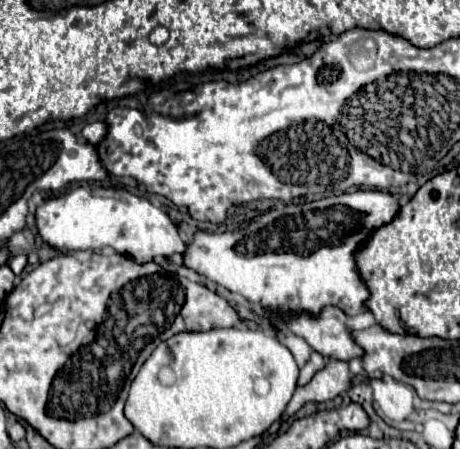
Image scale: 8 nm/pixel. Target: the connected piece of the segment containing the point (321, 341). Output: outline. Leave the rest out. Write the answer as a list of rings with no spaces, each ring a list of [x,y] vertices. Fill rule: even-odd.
[[[327,306],[319,318],[299,314],[297,318],[285,318],[285,324],[325,358],[349,362],[365,356],[365,350],[351,336],[347,314],[335,306]]]

